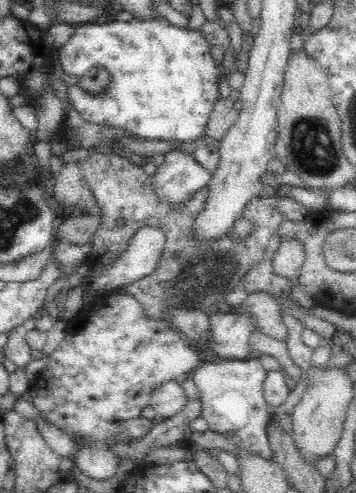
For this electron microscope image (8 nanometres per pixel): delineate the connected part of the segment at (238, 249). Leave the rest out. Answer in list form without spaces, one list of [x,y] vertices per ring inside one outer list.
[[[100,149],[99,154],[96,154],[96,150],[91,151],[90,158],[79,162],[79,167],[102,211],[102,229],[94,233],[90,242],[90,254],[85,259],[92,275],[100,276],[106,269],[114,266],[138,228],[156,227],[164,233],[165,247],[154,272],[109,291],[134,297],[140,303],[144,314],[150,318],[169,321],[169,310],[172,307],[202,309],[208,313],[208,310],[226,306],[226,295],[232,290],[240,289],[245,274],[263,261],[270,239],[276,236],[280,225],[287,220],[284,213],[274,206],[274,202],[282,196],[258,194],[242,206],[242,214],[236,218],[250,221],[250,234],[233,238],[230,228],[220,238],[195,238],[194,221],[209,197],[207,186],[190,194],[190,198],[186,198],[184,202],[171,206],[167,200],[161,200],[155,193],[151,177],[146,175],[144,167],[134,165],[129,159],[112,158],[108,156],[108,150],[101,152]]]

